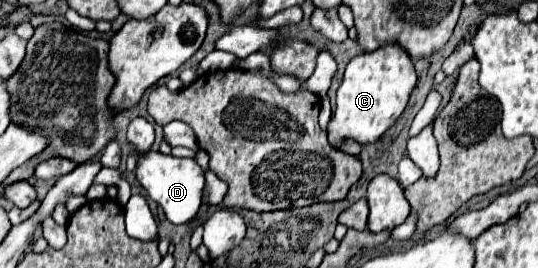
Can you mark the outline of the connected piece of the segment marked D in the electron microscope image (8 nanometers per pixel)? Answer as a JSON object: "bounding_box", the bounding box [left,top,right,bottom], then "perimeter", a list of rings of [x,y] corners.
{"bounding_box":[137,152,205,224],"perimeter":[[[161,152],[137,154],[137,158],[139,158],[137,180],[147,190],[149,198],[155,200],[163,208],[165,218],[171,224],[191,222],[201,206],[203,188],[205,188],[205,176],[203,176],[201,166],[193,158],[175,158],[175,156],[165,156]]]}

